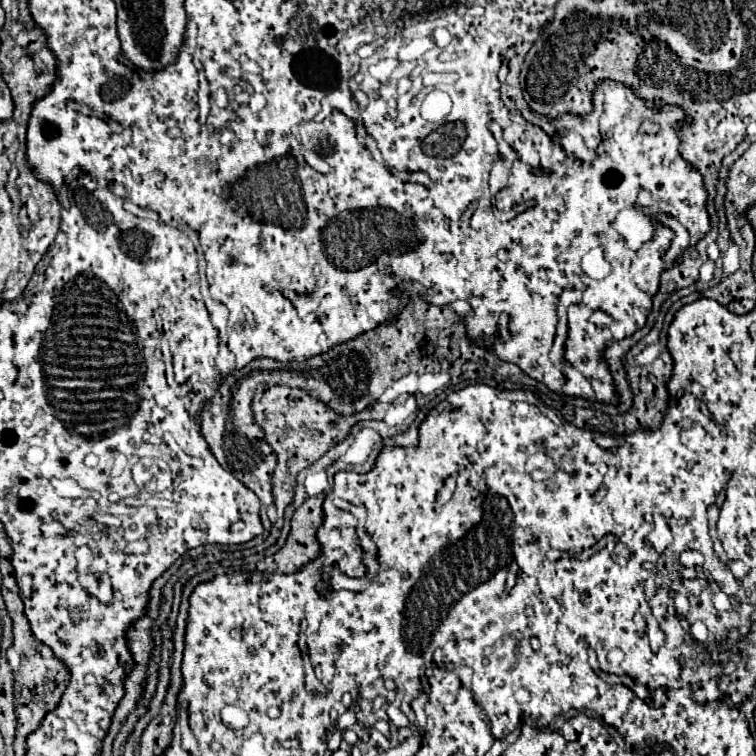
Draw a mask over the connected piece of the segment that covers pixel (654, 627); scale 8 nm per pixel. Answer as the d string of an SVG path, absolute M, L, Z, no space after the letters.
M650 615L647 617L646 622L646 633L649 639L650 647L653 652L656 652L664 644L665 635L659 624L655 624L656 619L653 616Z

